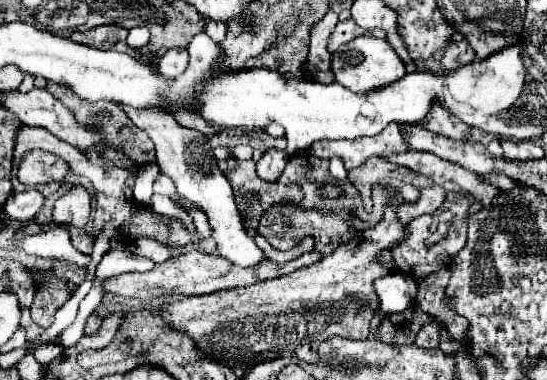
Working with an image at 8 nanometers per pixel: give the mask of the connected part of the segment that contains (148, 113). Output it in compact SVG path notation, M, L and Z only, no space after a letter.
M123 106L123 110L131 118L131 122L137 128L145 130L149 134L149 138L153 140L157 164L161 166L163 174L167 174L175 182L179 198L191 202L195 208L205 212L209 226L213 230L211 238L217 244L217 254L231 260L237 266L253 266L253 264L259 264L261 260L265 260L267 256L257 248L253 238L243 228L241 212L235 204L231 184L227 182L227 178L223 176L223 172L217 166L217 158L213 156L209 138L205 134L201 134L199 130L181 126L171 114L163 114L157 108L135 110L129 106Z

